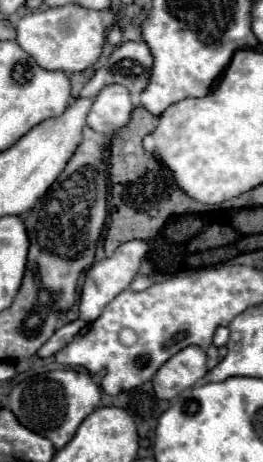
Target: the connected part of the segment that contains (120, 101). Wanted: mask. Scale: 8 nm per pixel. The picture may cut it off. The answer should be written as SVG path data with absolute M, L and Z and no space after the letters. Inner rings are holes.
M107 85L97 93L93 107L87 115L87 125L99 133L115 135L115 131L129 123L131 113L131 93L123 85Z

